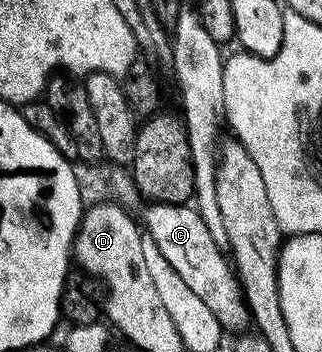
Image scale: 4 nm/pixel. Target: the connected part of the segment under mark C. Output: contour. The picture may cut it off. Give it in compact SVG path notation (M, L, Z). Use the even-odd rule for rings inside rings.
M155 203L146 208L142 224L151 243L157 246L174 272L192 290L192 294L196 294L196 298L200 298L200 302L204 302L204 306L208 306L208 310L216 314L216 322L220 322L220 326L227 333L238 334L249 329L252 322L237 275L221 245L215 242L208 226L204 225L197 209L191 205Z

